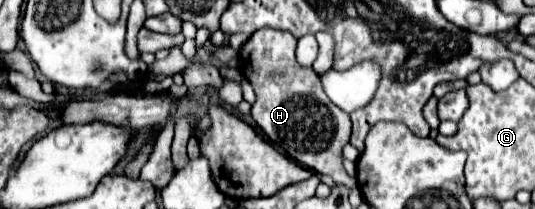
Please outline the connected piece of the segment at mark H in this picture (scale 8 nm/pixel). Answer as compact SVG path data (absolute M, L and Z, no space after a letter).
M260 29L242 45L238 53L238 67L254 87L256 103L252 105L252 117L264 135L300 165L314 173L330 175L336 183L354 189L356 179L350 179L342 165L342 149L350 139L350 117L328 101L318 77L332 67L332 35L318 33L316 39L320 43L320 53L314 61L314 69L310 69L298 65L294 57L294 35L276 29Z

